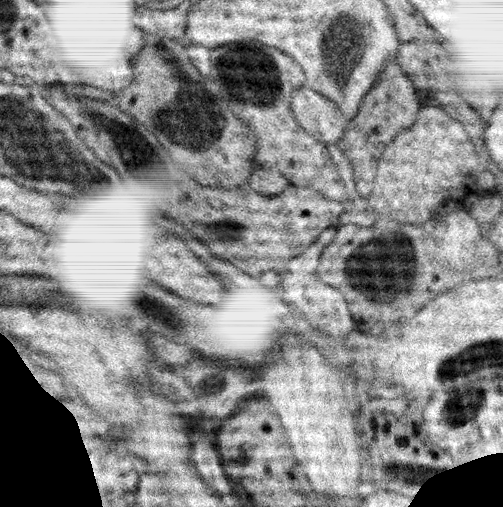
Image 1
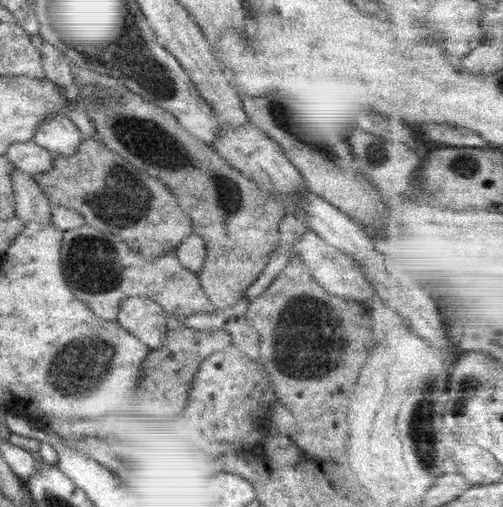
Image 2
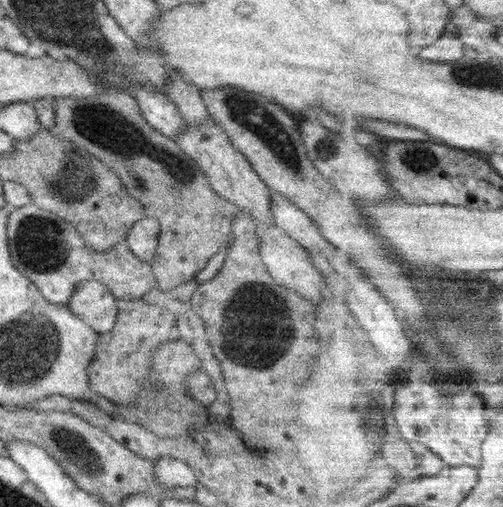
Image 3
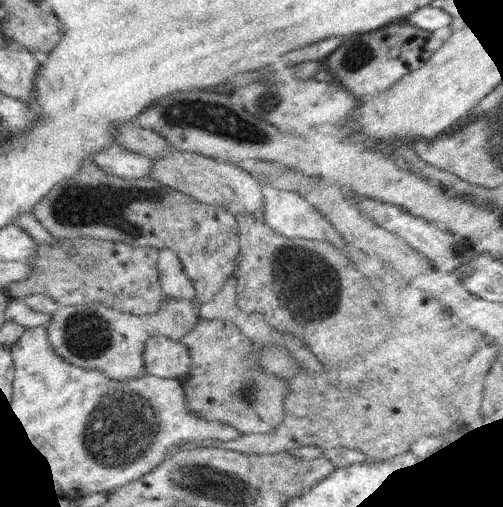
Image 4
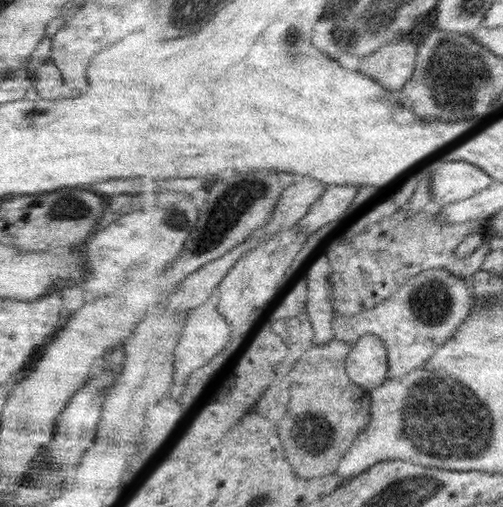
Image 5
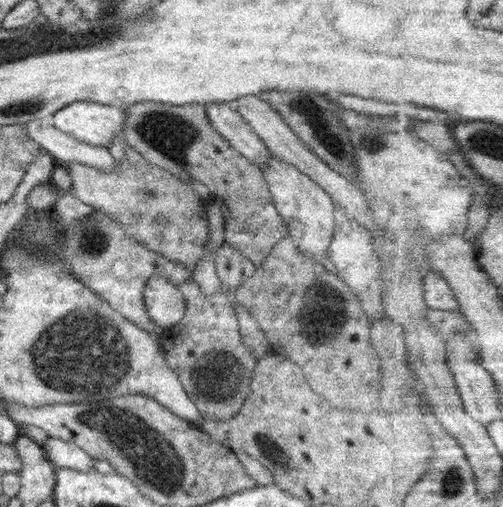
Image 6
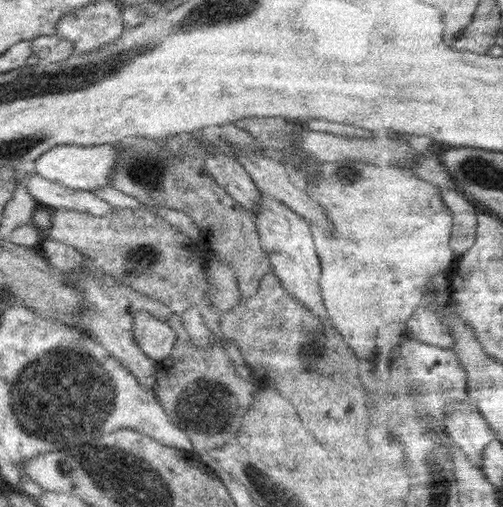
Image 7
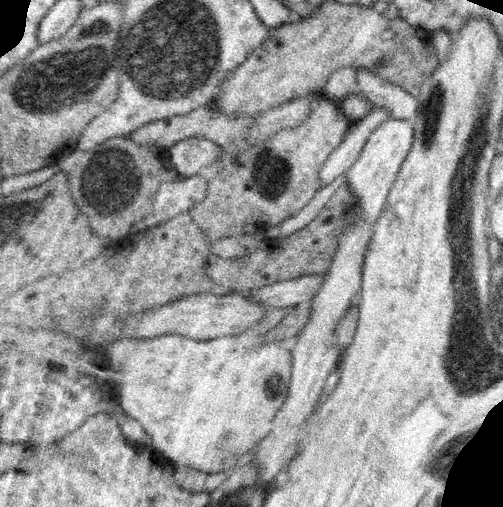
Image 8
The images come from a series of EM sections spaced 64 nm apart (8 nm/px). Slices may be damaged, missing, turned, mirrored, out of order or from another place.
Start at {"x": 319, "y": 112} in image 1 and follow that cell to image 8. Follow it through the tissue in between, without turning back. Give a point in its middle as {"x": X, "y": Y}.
{"x": 190, "y": 156}

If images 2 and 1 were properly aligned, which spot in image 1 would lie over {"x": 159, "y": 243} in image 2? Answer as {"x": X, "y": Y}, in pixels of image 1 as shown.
{"x": 248, "y": 151}

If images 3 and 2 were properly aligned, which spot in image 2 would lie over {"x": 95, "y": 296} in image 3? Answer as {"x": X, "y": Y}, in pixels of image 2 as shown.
{"x": 148, "y": 315}

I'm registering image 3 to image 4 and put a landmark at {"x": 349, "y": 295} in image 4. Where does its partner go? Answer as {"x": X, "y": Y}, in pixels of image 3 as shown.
{"x": 290, "y": 362}

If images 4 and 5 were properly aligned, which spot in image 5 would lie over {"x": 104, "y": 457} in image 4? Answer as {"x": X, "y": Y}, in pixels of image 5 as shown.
{"x": 476, "y": 435}

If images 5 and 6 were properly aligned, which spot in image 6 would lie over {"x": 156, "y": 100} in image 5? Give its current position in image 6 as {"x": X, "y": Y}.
{"x": 395, "y": 26}

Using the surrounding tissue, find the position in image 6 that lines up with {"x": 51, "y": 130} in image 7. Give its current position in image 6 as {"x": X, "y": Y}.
{"x": 69, "y": 87}

